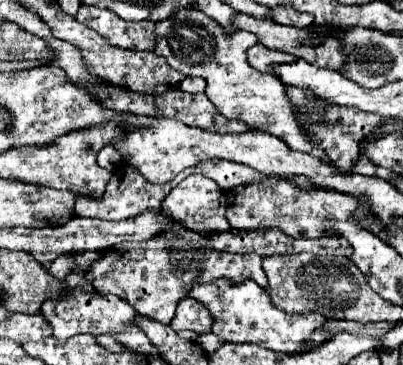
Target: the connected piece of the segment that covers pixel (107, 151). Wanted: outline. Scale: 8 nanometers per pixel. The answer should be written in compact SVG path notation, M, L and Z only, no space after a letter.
M105 146L105 148L99 152L97 162L99 162L99 166L101 166L101 168L105 168L105 170L113 172L113 170L115 170L115 166L117 166L117 162L121 162L121 154L119 154L115 148Z

